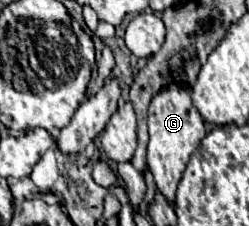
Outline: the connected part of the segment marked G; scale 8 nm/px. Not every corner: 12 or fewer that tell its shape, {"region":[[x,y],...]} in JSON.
{"region":[[172,84],[148,108],[148,168],[174,194],[206,136],[190,90]]}

